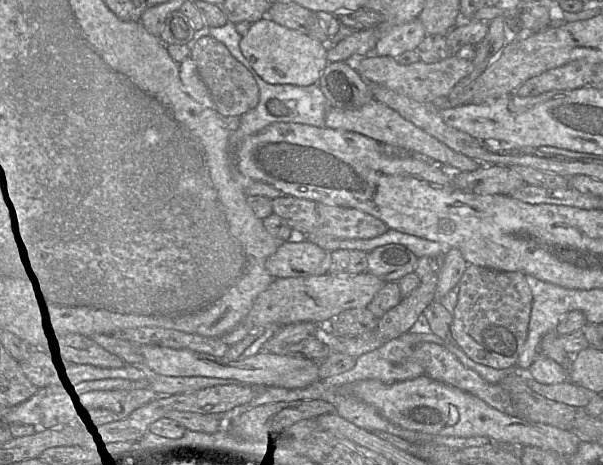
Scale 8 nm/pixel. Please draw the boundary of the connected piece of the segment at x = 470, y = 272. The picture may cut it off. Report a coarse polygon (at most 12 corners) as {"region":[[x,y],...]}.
{"region":[[468,264],[450,327],[477,363],[516,365],[525,275]]}

